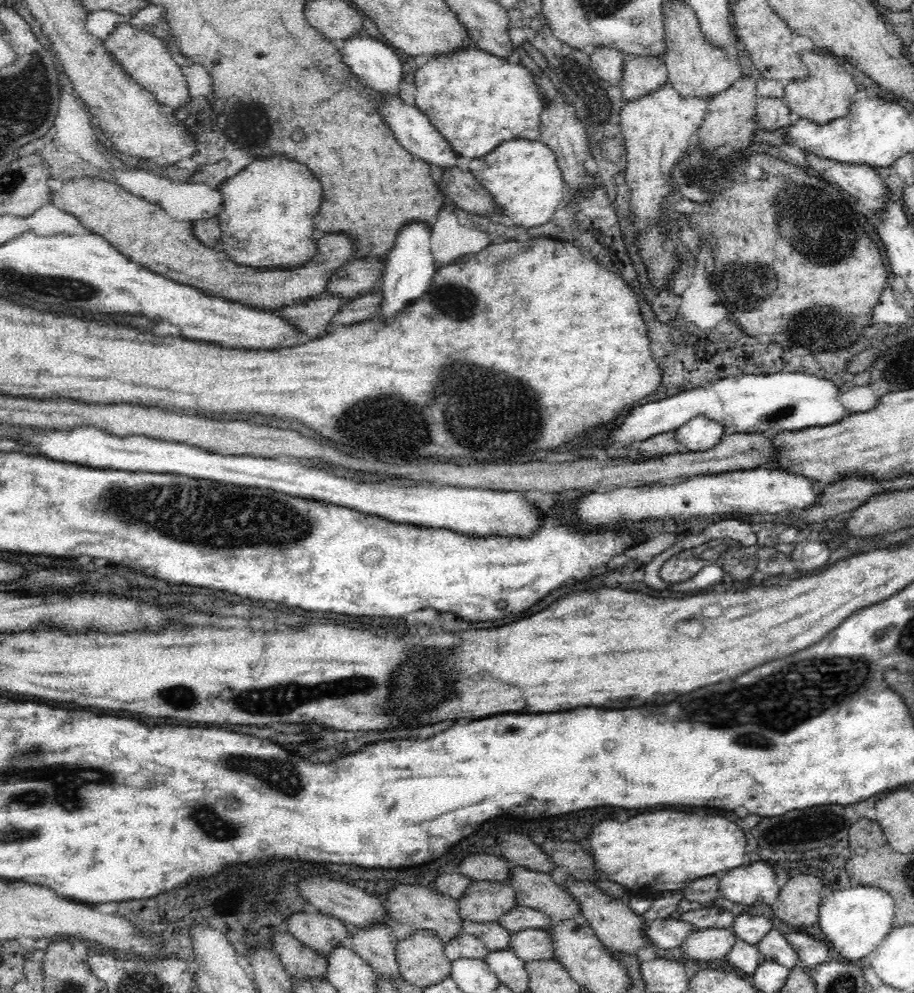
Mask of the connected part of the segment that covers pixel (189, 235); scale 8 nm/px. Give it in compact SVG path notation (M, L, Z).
M82 176L82 178L70 178L62 180L62 186L54 192L48 192L48 205L52 205L76 218L78 224L82 225L90 232L95 232L103 236L110 244L114 245L122 254L130 257L130 260L141 264L179 283L187 284L194 288L199 288L205 294L243 303L251 308L264 309L282 306L282 304L292 304L310 297L318 297L324 293L330 293L332 297L342 299L346 303L360 295L376 289L381 282L384 266L376 259L354 259L352 258L352 244L350 238L346 236L324 236L318 240L318 250L310 260L304 264L294 266L294 268L284 268L283 266L242 266L231 259L231 256L224 250L216 252L213 247L204 244L193 231L193 220L171 219L164 207L153 201L148 201L145 197L134 195L129 189L124 190L117 182L102 180L100 176Z

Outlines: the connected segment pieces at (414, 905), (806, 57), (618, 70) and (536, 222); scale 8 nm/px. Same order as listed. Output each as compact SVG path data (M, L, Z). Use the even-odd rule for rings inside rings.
M399 885L389 896L383 897L383 902L388 908L390 918L401 924L414 925L419 931L428 930L439 936L445 945L464 934L466 920L460 915L460 902L448 894L436 892L433 888Z
M804 53L802 61L810 69L811 77L805 81L791 82L785 88L783 101L790 112L820 126L845 117L854 104L852 96L858 92L857 82L849 73L847 66L830 54Z
M606 47L593 50L592 57L592 64L598 78L612 84L612 88L620 87L629 57L619 50Z
M511 140L498 145L494 152L472 160L469 169L490 194L494 214L506 218L512 226L536 228L544 226L555 213L556 206L566 198L562 169L556 155L538 141Z

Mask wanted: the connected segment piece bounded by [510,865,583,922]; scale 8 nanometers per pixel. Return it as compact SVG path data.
M513 866L512 882L519 906L534 908L548 915L554 922L582 917L582 904L570 889L554 883L550 873L541 873Z

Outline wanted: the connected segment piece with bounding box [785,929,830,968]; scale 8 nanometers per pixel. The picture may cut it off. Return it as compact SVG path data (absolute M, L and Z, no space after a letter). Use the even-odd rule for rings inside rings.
M798 929L788 932L788 934L785 934L785 937L798 949L800 959L804 961L804 965L807 965L808 968L827 962L830 958L830 946L828 942L816 938L814 934L800 932L800 929Z

